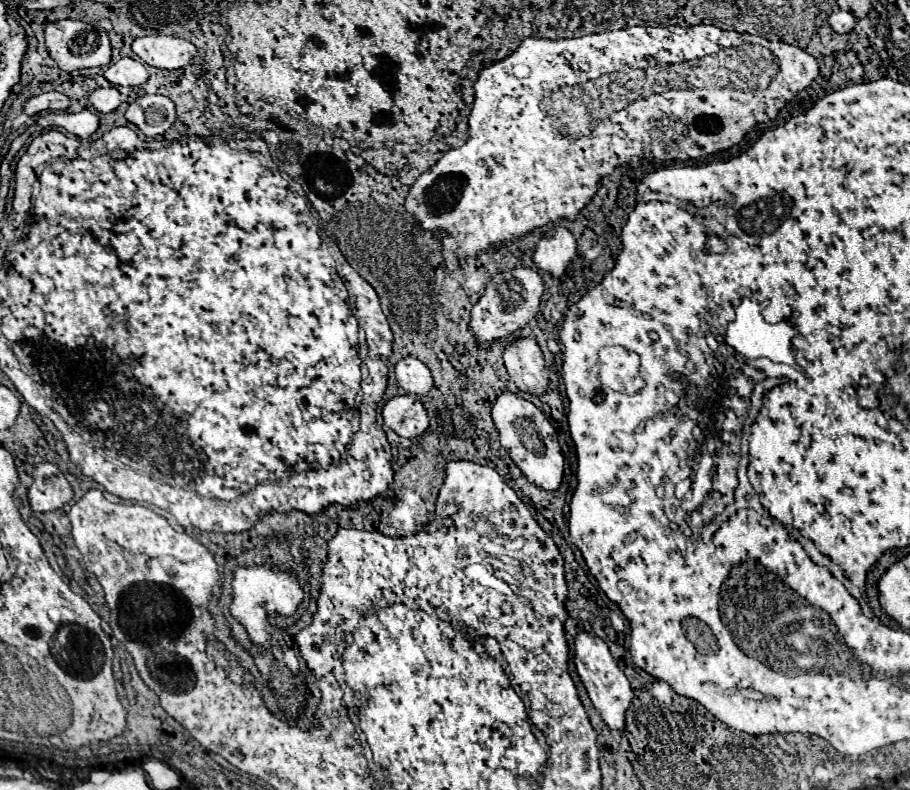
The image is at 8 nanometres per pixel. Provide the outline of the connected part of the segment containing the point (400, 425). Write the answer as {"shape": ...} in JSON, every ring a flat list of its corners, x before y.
{"shape":[[396,395,382,409,384,423,400,437,418,437,428,429,428,413,416,395]]}

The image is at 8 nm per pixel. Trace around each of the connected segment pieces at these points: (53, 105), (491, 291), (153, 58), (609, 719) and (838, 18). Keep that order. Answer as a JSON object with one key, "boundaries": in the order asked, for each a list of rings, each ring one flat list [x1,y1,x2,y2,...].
{"boundaries":[[[50,91,50,93,40,93,40,95,32,97,24,105,24,113,26,115,38,115,44,111,64,111,68,107,70,107,70,99,66,95]],[[514,267,508,271,498,271,486,285,486,293,472,309,472,331,482,347,488,347,494,339,502,339,516,329,522,329,540,307,540,297,544,293,544,279,532,267]],[[166,35,140,37,132,43,132,51,144,63,168,71,186,67,196,55,196,47,190,41,184,41,180,37,166,37]],[[586,631,576,633,574,635,574,663,580,675,580,681,584,683,588,691,588,697,592,699,596,711,606,721,606,725,612,729,624,729,624,713,632,701,632,689,630,689,630,681,620,671,614,657,610,655,608,645,600,637,590,635]],[[838,9,838,11,830,13,828,23,830,23,830,27,832,27,836,33,850,33,852,27,854,27,854,23,856,23,856,17,854,17,850,11]]]}

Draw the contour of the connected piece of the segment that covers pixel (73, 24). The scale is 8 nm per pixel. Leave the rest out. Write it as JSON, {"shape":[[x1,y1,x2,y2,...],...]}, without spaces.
{"shape":[[64,19,64,21,48,23,44,35,46,35,48,53,62,71,76,71,76,69,84,69,84,67,104,67,110,63,112,47,110,47,110,39,104,29,98,31,84,21]]}

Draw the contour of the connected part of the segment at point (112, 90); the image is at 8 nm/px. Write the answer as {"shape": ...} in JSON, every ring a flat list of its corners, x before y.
{"shape":[[100,87,90,93,90,103,98,113,112,113,116,107,120,107,122,99,116,87]]}

